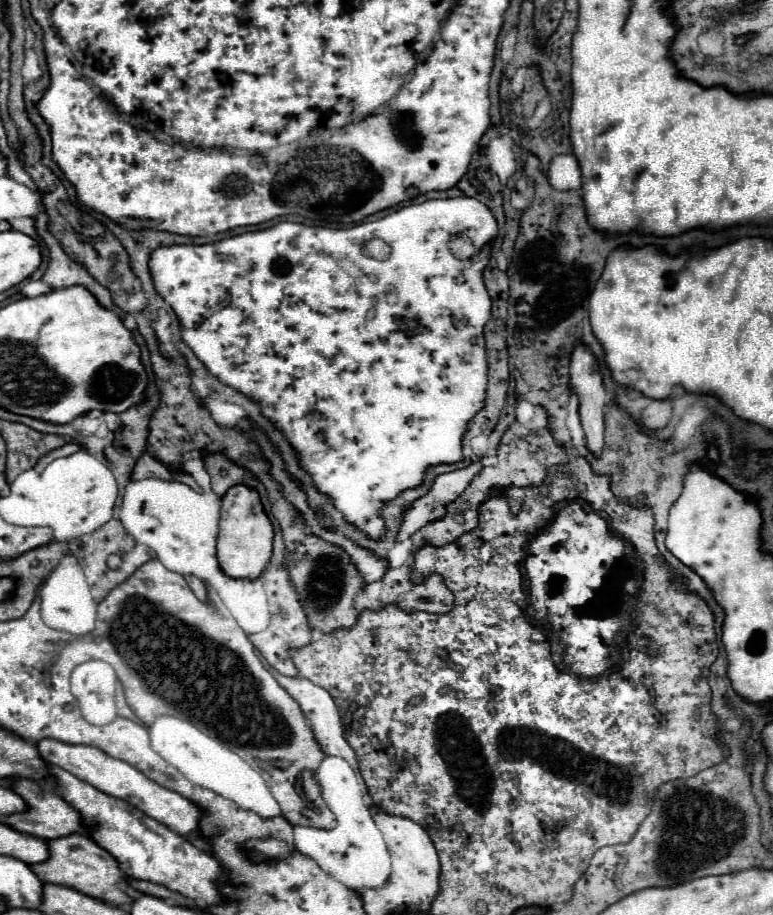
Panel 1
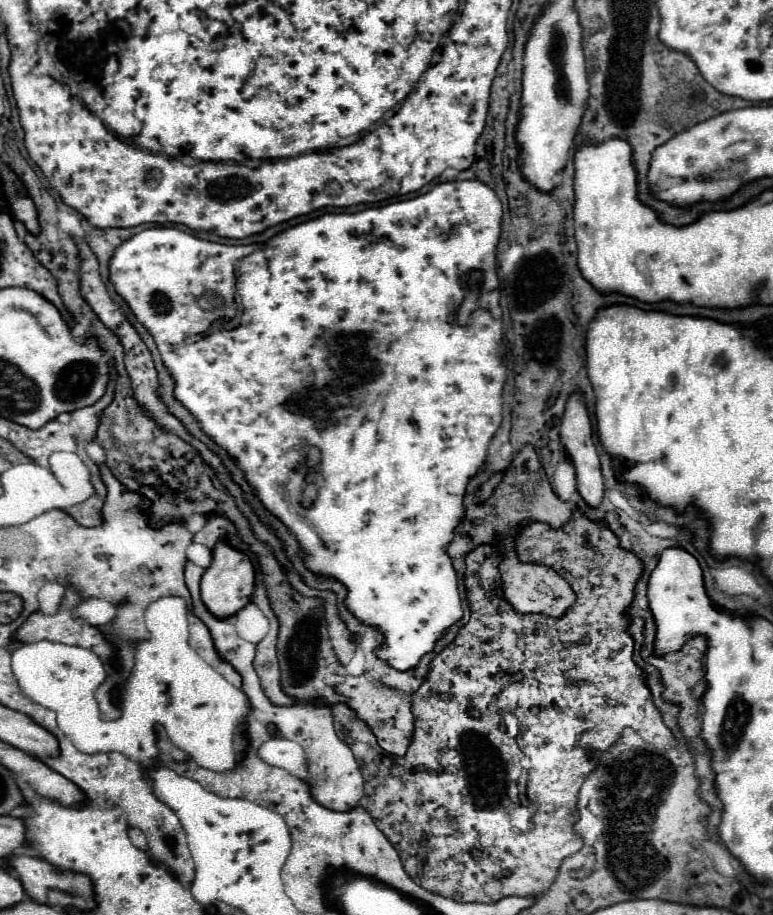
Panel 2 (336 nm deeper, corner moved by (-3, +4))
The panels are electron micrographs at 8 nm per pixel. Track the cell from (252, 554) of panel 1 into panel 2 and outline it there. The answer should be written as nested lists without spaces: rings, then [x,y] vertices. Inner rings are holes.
[[[220,539],[212,553],[214,553],[214,559],[212,559],[210,567],[206,569],[202,583],[200,583],[202,601],[216,617],[228,617],[250,603],[250,597],[254,593],[256,569],[254,569],[254,563],[250,561],[250,557],[246,553],[230,547],[226,539]]]

